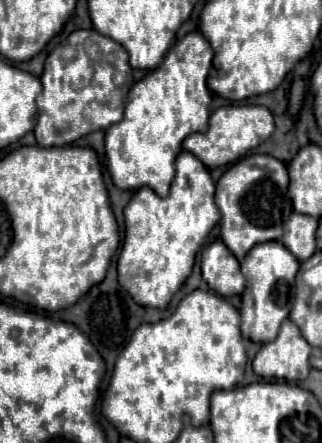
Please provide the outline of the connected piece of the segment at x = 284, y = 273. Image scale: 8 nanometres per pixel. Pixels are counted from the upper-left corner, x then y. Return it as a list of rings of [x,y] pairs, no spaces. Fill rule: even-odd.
[[[268,241],[262,245],[256,245],[246,259],[242,261],[242,273],[248,279],[246,289],[242,295],[242,333],[254,343],[270,343],[278,335],[278,329],[282,321],[290,313],[290,295],[292,295],[292,283],[298,273],[298,259],[278,241]]]

